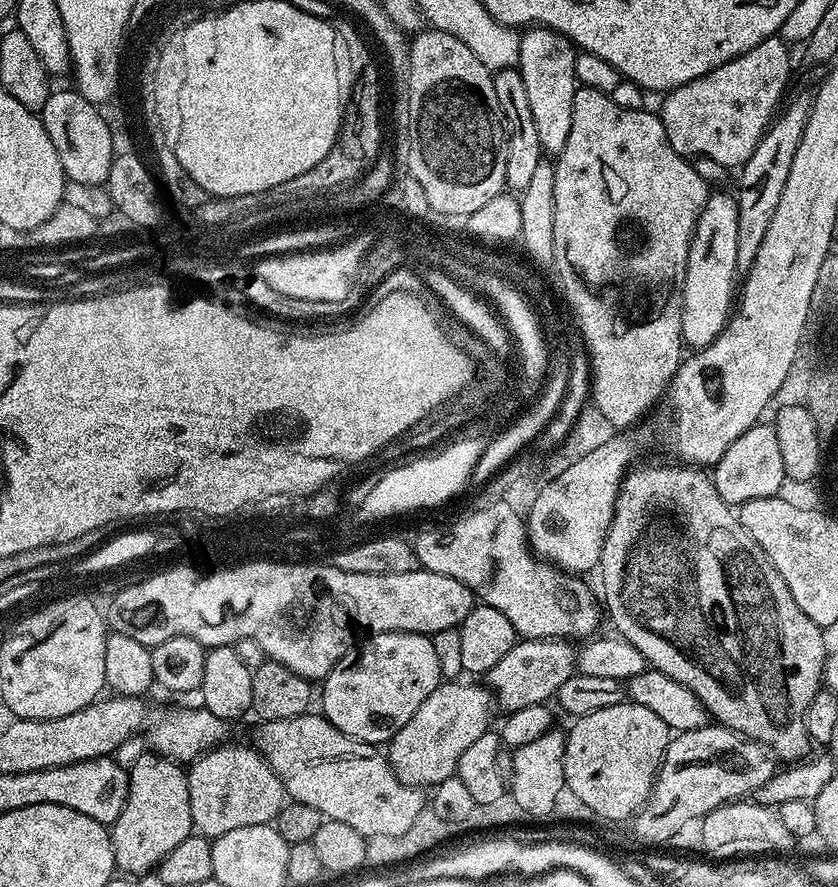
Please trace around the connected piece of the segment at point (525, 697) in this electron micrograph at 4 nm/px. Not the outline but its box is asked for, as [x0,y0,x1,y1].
[486,639,577,713]

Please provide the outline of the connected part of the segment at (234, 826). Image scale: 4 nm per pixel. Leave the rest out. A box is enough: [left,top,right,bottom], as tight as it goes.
[187,742,286,838]

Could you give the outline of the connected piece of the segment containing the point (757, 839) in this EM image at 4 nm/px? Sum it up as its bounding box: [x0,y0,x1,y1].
[699,798,798,858]

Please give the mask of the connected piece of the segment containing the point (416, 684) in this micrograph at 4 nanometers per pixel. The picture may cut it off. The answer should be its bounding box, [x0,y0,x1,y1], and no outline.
[318,632,442,746]

